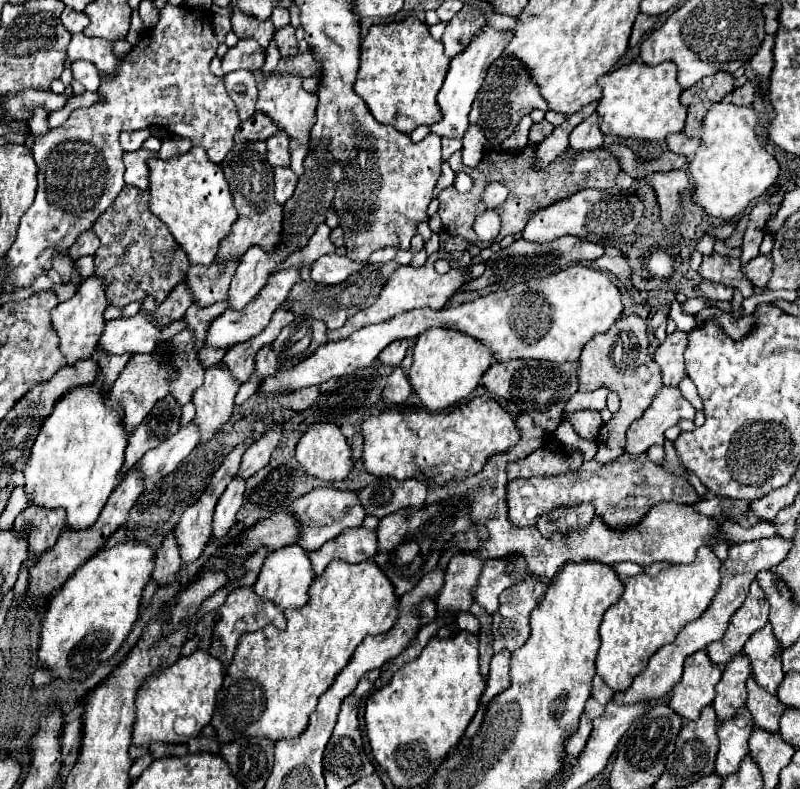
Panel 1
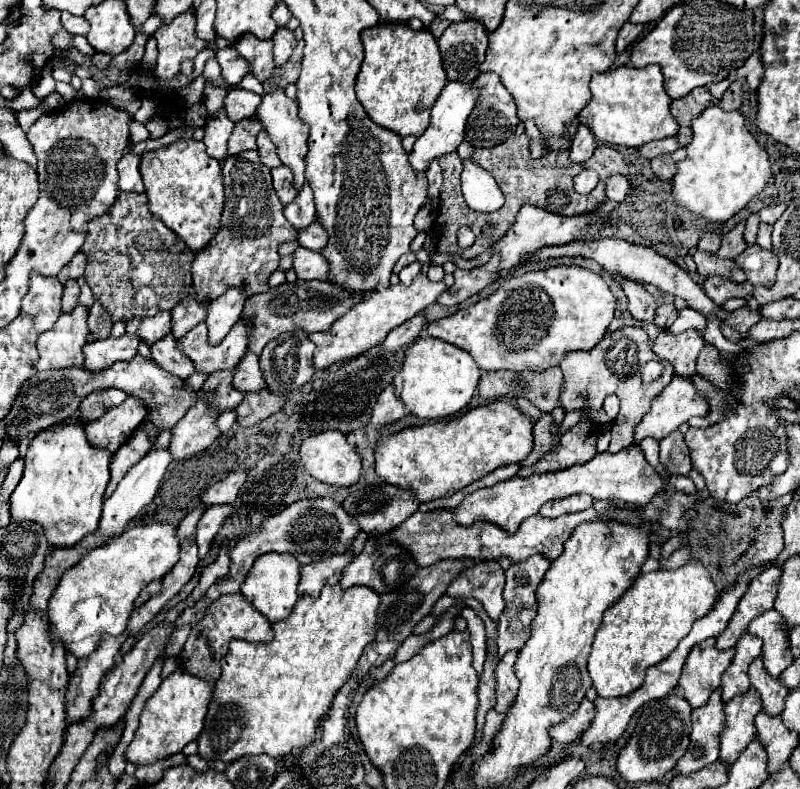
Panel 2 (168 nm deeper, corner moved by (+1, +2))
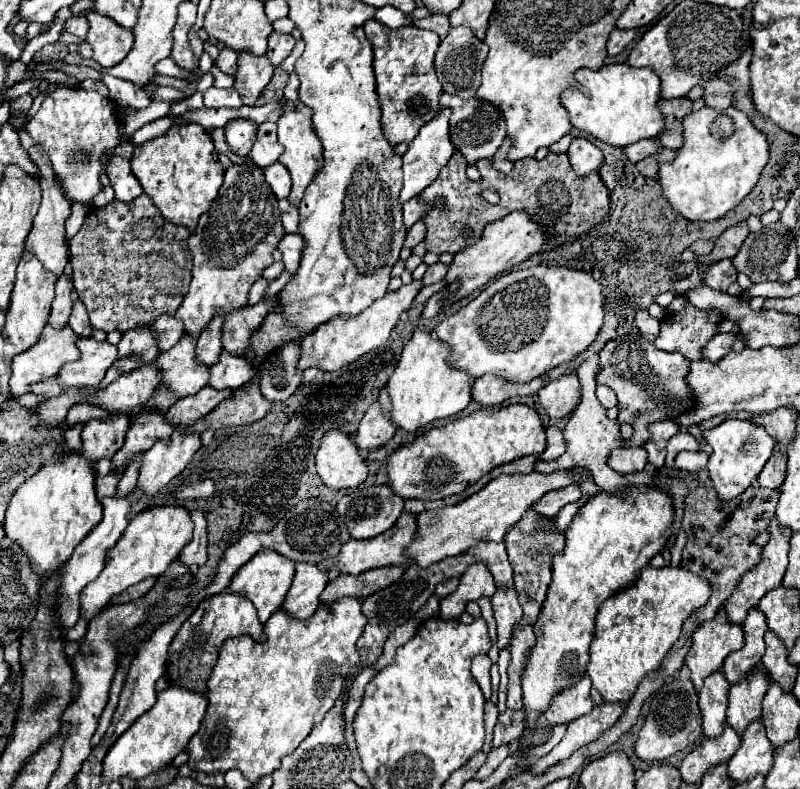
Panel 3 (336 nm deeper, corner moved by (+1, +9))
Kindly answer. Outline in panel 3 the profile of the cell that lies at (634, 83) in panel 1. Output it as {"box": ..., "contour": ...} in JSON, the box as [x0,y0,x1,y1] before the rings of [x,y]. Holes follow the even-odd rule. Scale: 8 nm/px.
{"box":[561,63,663,147],"contour":[[[627,63],[605,65],[599,71],[579,69],[575,81],[581,89],[563,89],[561,103],[569,111],[573,127],[589,133],[613,147],[627,147],[641,139],[653,139],[663,129],[663,115],[659,113],[659,77],[651,67],[635,69]]]}

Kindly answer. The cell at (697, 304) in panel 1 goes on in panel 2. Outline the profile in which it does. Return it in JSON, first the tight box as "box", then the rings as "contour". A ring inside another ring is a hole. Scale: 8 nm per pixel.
{"box":[655,304,679,328],"contour":[[[663,304],[663,306],[659,306],[657,308],[657,312],[655,312],[655,324],[659,326],[659,328],[669,328],[673,322],[675,322],[675,318],[679,316],[679,310],[675,308],[675,304]]]}

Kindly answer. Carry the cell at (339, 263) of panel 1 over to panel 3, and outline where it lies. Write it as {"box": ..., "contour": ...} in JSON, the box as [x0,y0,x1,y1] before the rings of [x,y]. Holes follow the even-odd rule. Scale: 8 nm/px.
{"box":[279,233,303,273],"contour":[[[293,233],[293,235],[285,235],[281,241],[279,241],[279,251],[283,255],[283,265],[285,265],[285,271],[287,273],[295,273],[297,267],[299,267],[299,261],[301,261],[301,251],[303,251],[303,237],[299,233]]]}

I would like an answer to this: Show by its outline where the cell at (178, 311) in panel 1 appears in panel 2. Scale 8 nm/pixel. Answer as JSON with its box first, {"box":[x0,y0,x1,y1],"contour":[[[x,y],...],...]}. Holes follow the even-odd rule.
{"box":[127,312,171,346],"contour":[[[157,312],[157,316],[145,320],[129,320],[127,334],[135,334],[151,346],[155,340],[163,338],[169,332],[169,324],[171,324],[171,312]]]}

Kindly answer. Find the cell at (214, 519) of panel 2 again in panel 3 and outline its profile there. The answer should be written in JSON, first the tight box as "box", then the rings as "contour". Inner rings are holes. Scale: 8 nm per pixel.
{"box":[177,509,207,567],"contour":[[[201,509],[191,513],[195,531],[191,543],[181,551],[177,561],[181,561],[185,567],[201,567],[207,563],[207,519]]]}

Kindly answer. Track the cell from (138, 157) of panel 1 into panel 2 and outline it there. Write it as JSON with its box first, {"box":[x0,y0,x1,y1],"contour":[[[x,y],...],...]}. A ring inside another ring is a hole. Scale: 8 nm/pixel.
{"box":[117,152,143,192],"contour":[[[133,152],[123,154],[117,164],[119,170],[119,188],[123,192],[143,192],[143,180],[139,174],[139,156]]]}

